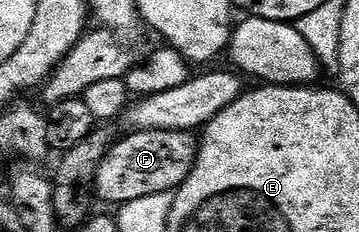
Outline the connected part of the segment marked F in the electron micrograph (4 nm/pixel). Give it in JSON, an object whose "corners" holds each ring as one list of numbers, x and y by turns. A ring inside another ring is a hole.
{"corners":[[152,130,151,132,131,131,123,140,115,139,111,143,108,154,100,162,98,173,94,179,94,191,97,199,106,204,121,206,128,202,136,202,136,198,148,198,148,194,161,192,173,193,188,178,198,157,199,141,194,132,169,132,168,130]]}

